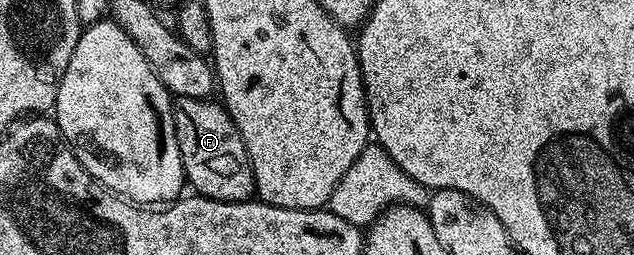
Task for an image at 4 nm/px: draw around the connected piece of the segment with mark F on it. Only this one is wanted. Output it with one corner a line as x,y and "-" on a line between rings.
179,97
172,104
174,129
187,186
192,187
195,194
204,195
208,199
227,203
251,200
256,182
252,176
250,157
246,153
242,133
238,133
223,102
212,102
211,98

